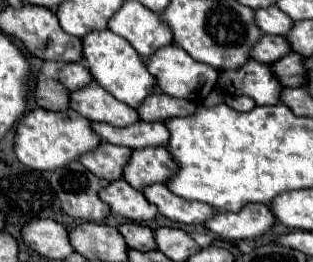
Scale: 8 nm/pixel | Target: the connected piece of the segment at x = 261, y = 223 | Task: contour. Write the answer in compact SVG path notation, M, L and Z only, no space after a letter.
M247 203L239 213L215 213L203 223L203 227L225 239L257 239L269 231L273 223L275 217L269 207L263 207L261 203Z

